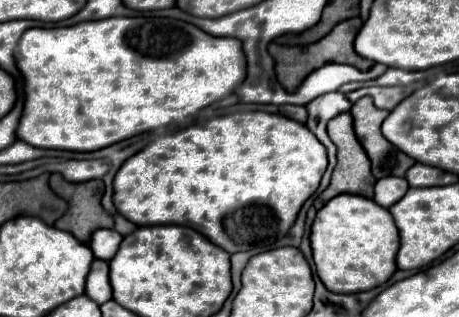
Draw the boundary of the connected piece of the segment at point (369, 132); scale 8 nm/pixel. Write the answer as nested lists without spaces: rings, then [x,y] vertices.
[[[369,96],[357,100],[351,106],[355,134],[373,164],[375,178],[405,176],[407,170],[415,164],[413,158],[389,144],[389,140],[385,140],[385,136],[381,134],[381,122],[387,118],[387,114],[389,112],[375,108]]]

